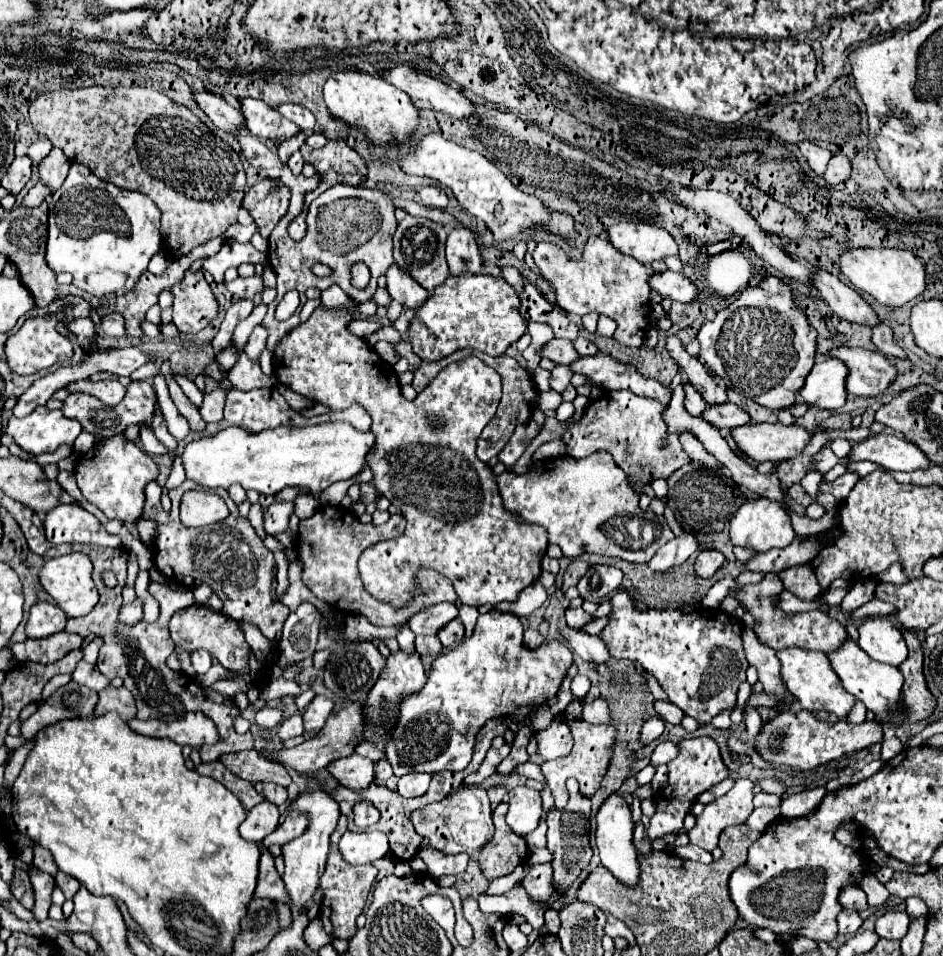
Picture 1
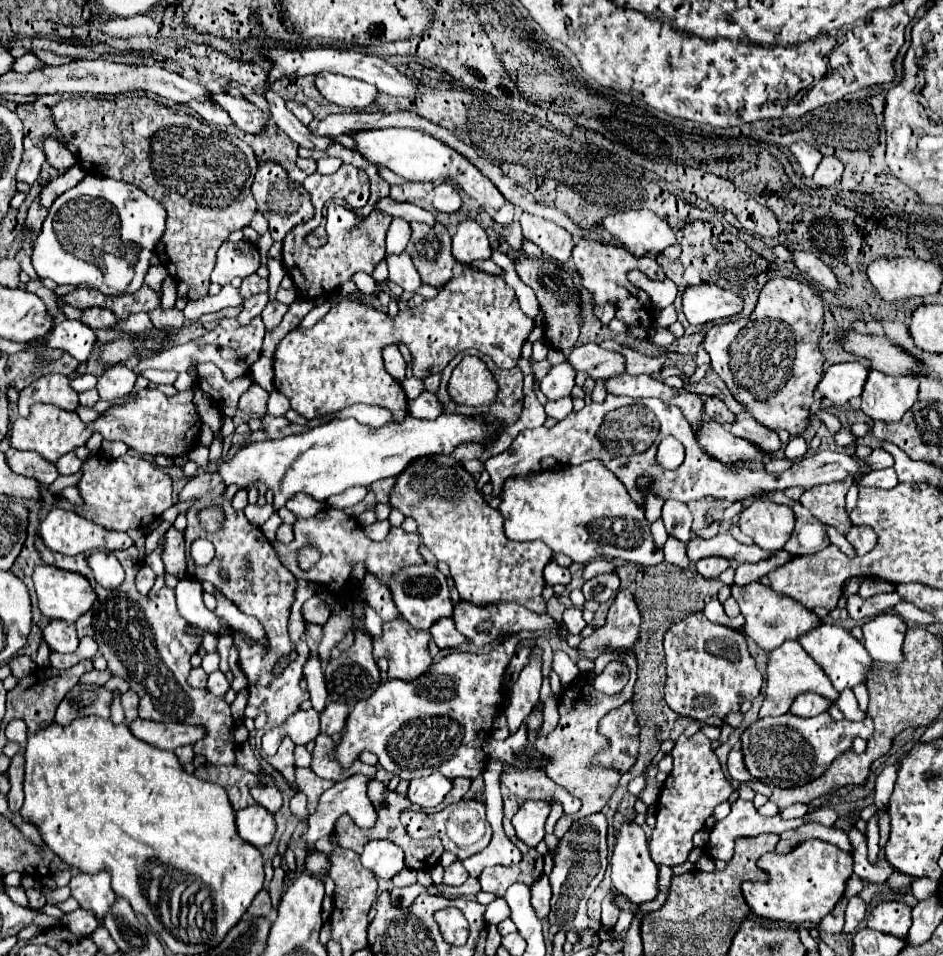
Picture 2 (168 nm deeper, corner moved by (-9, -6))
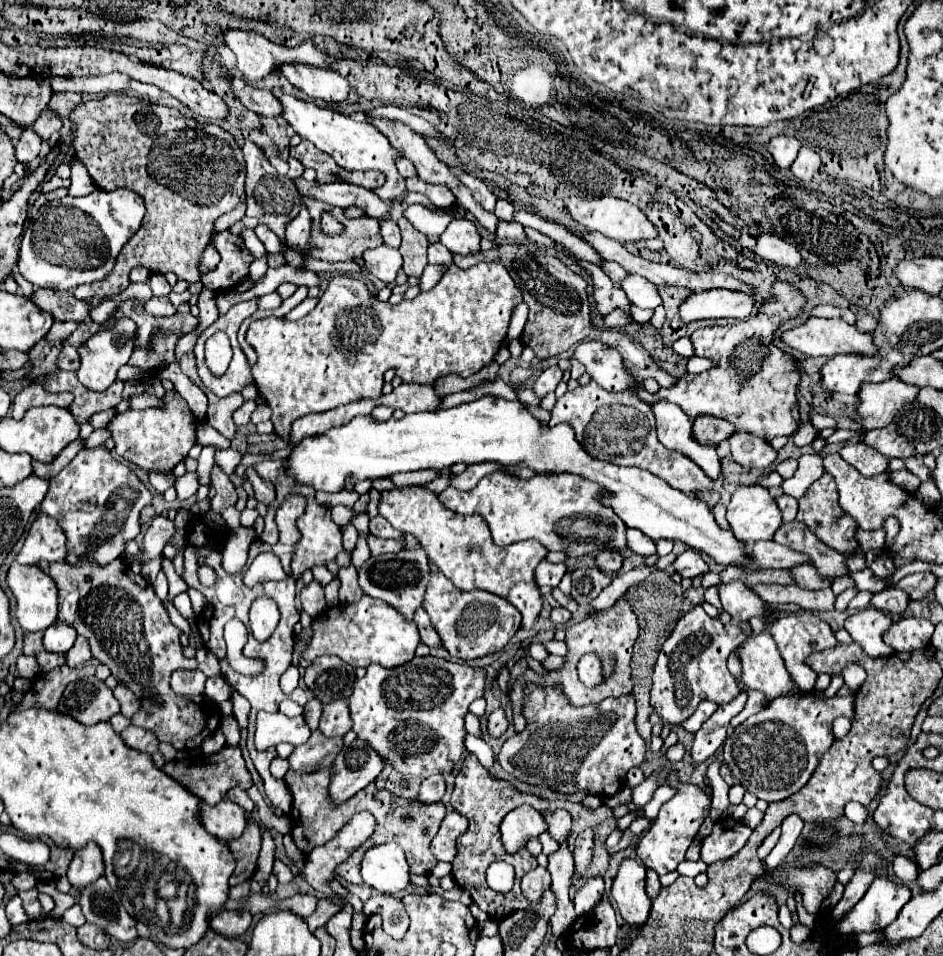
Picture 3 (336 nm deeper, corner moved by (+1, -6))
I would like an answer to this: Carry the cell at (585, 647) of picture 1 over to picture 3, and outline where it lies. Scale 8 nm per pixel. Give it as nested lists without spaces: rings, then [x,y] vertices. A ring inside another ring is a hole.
[[[432,572],[424,610],[430,614],[432,624],[442,638],[442,646],[456,660],[474,660],[496,652],[496,638],[500,650],[502,646],[506,646],[506,640],[514,636],[514,632],[520,628],[522,622],[520,612],[508,600],[484,590],[462,592],[454,588],[450,580],[440,572]]]

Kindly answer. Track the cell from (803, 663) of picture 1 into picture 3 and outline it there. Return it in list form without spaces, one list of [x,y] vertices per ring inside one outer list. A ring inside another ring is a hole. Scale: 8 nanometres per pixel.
[[[768,630],[758,636],[748,636],[744,644],[738,646],[738,654],[742,658],[744,684],[760,690],[766,696],[766,702],[772,702],[778,696],[790,696],[800,690],[786,670],[776,642]]]

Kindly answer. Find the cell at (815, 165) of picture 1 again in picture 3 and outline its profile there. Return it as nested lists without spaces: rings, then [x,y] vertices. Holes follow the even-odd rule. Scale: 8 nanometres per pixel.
[[[776,136],[768,144],[768,150],[774,156],[774,162],[784,170],[790,170],[800,148],[802,148],[802,144],[796,138],[790,138],[790,136]]]

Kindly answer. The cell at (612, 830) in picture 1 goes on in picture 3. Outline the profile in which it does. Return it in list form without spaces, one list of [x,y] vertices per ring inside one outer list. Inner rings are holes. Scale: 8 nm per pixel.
[[[624,858],[618,866],[618,874],[612,882],[612,898],[618,904],[618,912],[628,926],[642,926],[650,912],[650,898],[644,890],[646,868],[634,860]]]

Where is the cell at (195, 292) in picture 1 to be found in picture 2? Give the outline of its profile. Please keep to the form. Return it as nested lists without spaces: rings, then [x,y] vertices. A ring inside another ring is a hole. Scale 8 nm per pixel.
[[[74,96],[70,100],[64,100],[60,102],[58,106],[52,108],[52,114],[54,114],[54,122],[56,122],[56,128],[64,134],[66,142],[68,144],[74,144],[78,146],[78,164],[84,168],[84,172],[88,174],[100,174],[100,176],[108,176],[108,178],[114,178],[114,180],[124,180],[124,182],[130,182],[138,188],[142,188],[144,192],[148,192],[152,198],[156,198],[164,208],[166,208],[166,228],[164,228],[164,234],[160,238],[160,246],[156,246],[156,254],[162,262],[162,266],[168,270],[168,274],[178,280],[178,282],[186,282],[188,284],[188,298],[202,298],[206,296],[208,292],[208,286],[210,286],[210,272],[214,270],[214,264],[216,264],[216,252],[220,248],[220,244],[234,232],[234,230],[240,230],[244,226],[250,224],[250,220],[254,218],[256,214],[256,202],[252,198],[252,192],[250,192],[250,186],[252,186],[252,180],[256,176],[256,170],[258,170],[258,160],[254,156],[254,150],[240,138],[236,138],[234,134],[228,134],[228,132],[222,132],[218,128],[212,128],[200,120],[196,120],[192,114],[184,112],[184,110],[174,110],[174,108],[168,108],[168,106],[162,106],[158,104],[156,100],[152,98],[146,98],[146,96],[118,96],[118,98],[96,98],[96,96]]]

